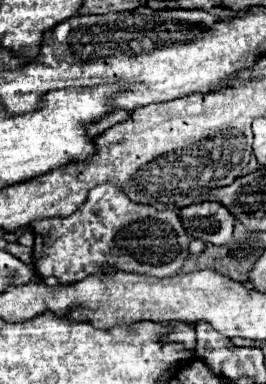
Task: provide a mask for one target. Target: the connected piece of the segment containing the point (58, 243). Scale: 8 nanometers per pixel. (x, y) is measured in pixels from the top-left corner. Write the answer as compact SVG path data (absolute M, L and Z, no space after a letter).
M100 184L90 190L86 202L66 218L52 218L52 220L36 220L32 222L34 230L34 266L42 276L54 276L60 284L78 282L90 274L100 274L102 264L114 264L118 270L136 272L146 276L174 276L188 260L188 244L190 236L186 234L178 212L166 206L150 206L150 204L136 204L128 200L128 196L116 188L114 184Z

